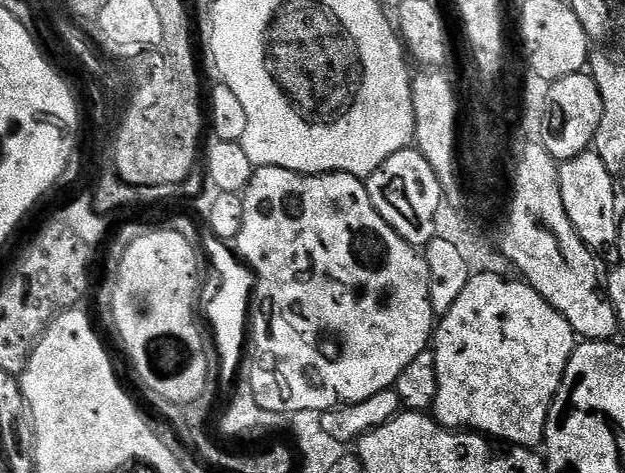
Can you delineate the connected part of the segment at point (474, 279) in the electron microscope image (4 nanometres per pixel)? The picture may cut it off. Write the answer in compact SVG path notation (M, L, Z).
M497 269L496 271L466 270L461 276L459 289L455 289L455 297L451 301L447 313L436 324L436 327L437 332L434 333L433 343L431 342L429 347L431 361L435 365L435 393L433 394L433 402L431 404L433 416L443 423L468 425L470 428L480 429L485 433L494 431L497 434L494 436L518 445L540 444L541 426L545 416L545 402L549 396L549 391L553 388L554 381L557 379L559 369L563 365L565 354L568 353L575 339L575 331L569 320L556 307L552 307L542 295L535 293L535 289L531 289L523 281L519 281L515 277L504 274Z

